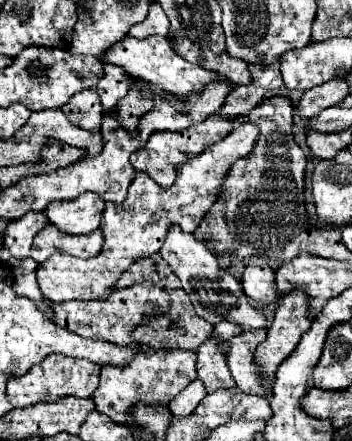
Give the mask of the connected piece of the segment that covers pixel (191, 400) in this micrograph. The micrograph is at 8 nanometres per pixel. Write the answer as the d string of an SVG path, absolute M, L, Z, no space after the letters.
M196 379L173 398L173 404L169 404L169 410L173 416L189 416L195 412L195 408L201 400L207 395L204 384Z

